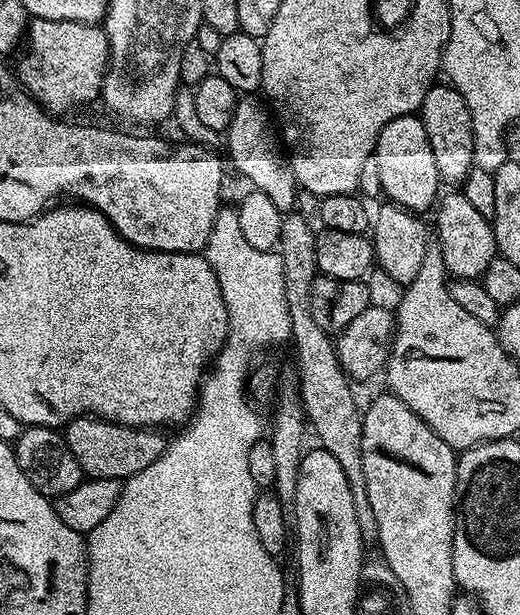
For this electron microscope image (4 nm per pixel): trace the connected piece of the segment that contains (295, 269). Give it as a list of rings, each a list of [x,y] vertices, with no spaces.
[[[289,214],[282,219],[279,241],[279,251],[283,258],[283,291],[287,293],[287,310],[291,314],[291,330],[293,331],[291,345],[293,344],[293,352],[297,355],[295,383],[299,389],[308,427],[311,429],[312,435],[313,432],[317,435],[316,443],[329,451],[331,458],[335,458],[339,462],[339,466],[343,466],[343,474],[347,474],[347,482],[351,486],[351,498],[355,502],[355,518],[359,518],[361,543],[365,545],[366,549],[373,550],[378,547],[379,522],[375,522],[375,510],[371,510],[371,502],[367,498],[365,489],[365,475],[361,469],[361,418],[363,412],[360,407],[357,409],[357,400],[353,397],[354,385],[341,368],[330,333],[324,332],[319,326],[319,322],[315,322],[315,318],[311,314],[311,286],[319,275],[315,258],[317,232],[303,217],[295,215]]]

